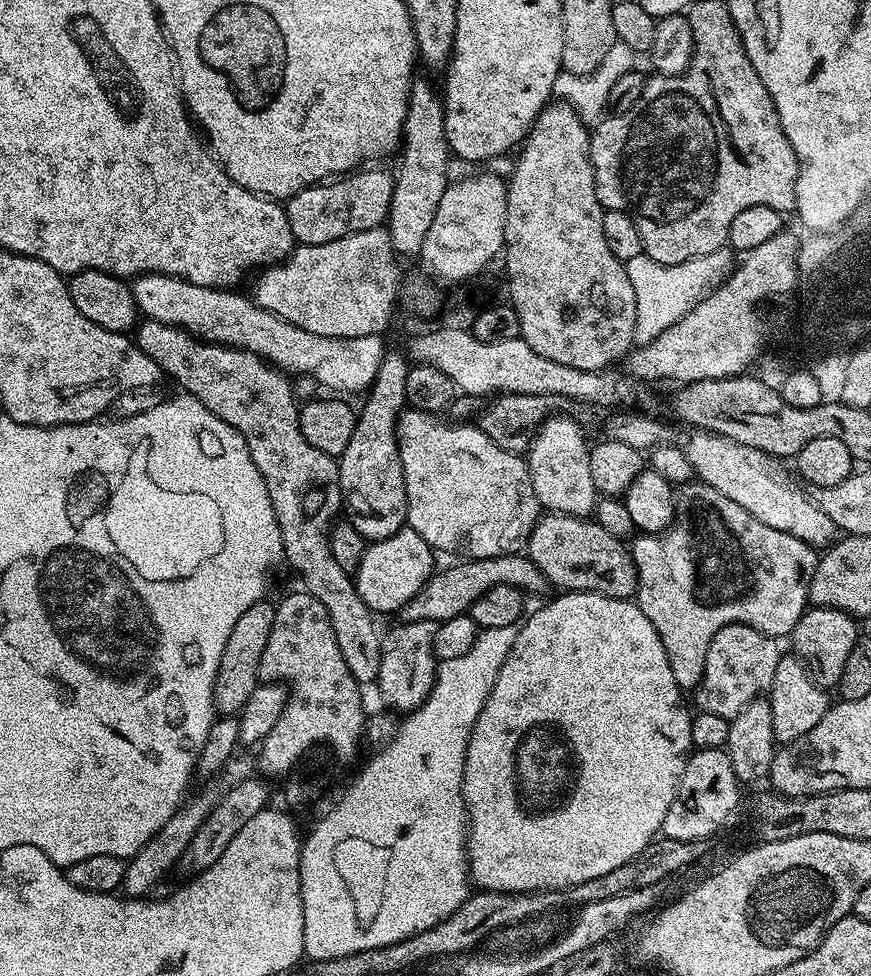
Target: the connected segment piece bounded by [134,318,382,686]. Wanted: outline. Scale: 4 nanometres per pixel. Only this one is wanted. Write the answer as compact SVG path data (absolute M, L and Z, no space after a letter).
M141 319L135 329L134 339L142 354L150 354L150 358L154 358L167 379L169 376L170 379L177 380L187 395L198 398L198 402L202 402L206 410L243 434L250 450L250 458L254 458L254 466L258 466L258 474L262 474L262 482L266 482L266 490L270 490L270 502L278 518L286 564L300 575L300 580L304 583L301 584L303 591L318 598L318 602L326 606L330 626L334 626L334 636L338 638L338 648L346 658L346 666L350 666L350 674L354 674L361 686L371 685L378 678L378 670L382 666L382 632L381 629L376 629L377 617L368 609L366 602L362 602L355 579L346 570L342 570L338 562L334 562L332 526L337 523L342 512L339 466L333 457L322 454L322 450L310 446L310 442L302 438L300 404L296 399L293 381L258 354L241 348L228 348L224 344L208 344L182 328L166 326L157 320Z

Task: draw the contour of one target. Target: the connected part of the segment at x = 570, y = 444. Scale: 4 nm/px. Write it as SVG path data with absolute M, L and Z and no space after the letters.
M553 414L536 429L532 438L532 446L526 453L530 482L534 486L534 494L538 498L541 509L549 513L562 515L591 517L596 510L598 491L594 481L590 478L590 441L584 437L583 432L568 414Z

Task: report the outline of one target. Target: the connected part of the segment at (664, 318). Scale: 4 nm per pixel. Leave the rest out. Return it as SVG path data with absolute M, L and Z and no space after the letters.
M725 246L714 250L714 254L699 256L677 264L654 262L654 258L643 255L630 258L624 264L630 283L634 286L634 297L637 303L637 324L635 343L643 346L651 344L663 332L668 332L683 318L702 298L706 298L715 288L727 281L734 267L734 252Z

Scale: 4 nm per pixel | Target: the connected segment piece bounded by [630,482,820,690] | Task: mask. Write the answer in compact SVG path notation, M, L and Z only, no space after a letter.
M681 483L675 498L676 519L672 525L663 532L637 535L631 541L637 568L634 603L650 618L650 626L658 630L666 658L670 658L670 670L674 670L674 682L678 682L681 690L695 690L704 676L710 638L714 638L722 626L745 624L768 636L791 637L796 623L809 607L808 591L820 556L812 545L794 538L794 534L782 534L782 530L774 530L774 526L766 526L766 522L758 522L754 514L742 510L738 502L726 498L726 494L718 494L718 490L708 484Z

